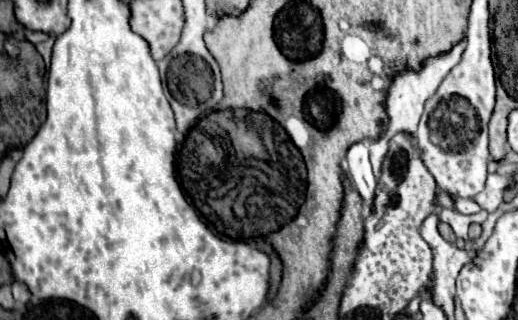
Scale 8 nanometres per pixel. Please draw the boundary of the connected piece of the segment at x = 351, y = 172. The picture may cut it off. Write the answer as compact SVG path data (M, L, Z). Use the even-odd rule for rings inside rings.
M358 142L358 144L350 146L350 150L346 154L346 174L348 174L348 178L352 176L352 184L356 186L364 204L368 208L372 208L374 198L376 198L376 178L372 174L366 142Z

